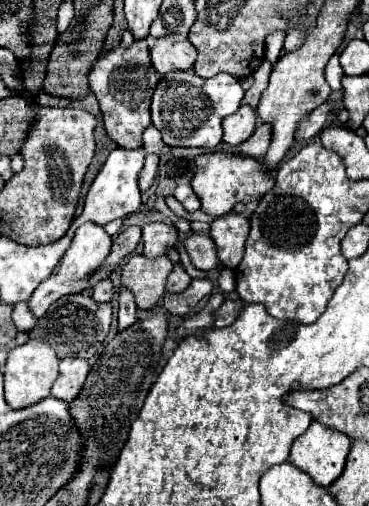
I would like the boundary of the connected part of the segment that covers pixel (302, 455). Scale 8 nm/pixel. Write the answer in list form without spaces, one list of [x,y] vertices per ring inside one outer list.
[[[314,419],[292,443],[290,463],[304,469],[318,485],[328,487],[340,477],[348,451],[350,439],[344,433],[336,433]]]

